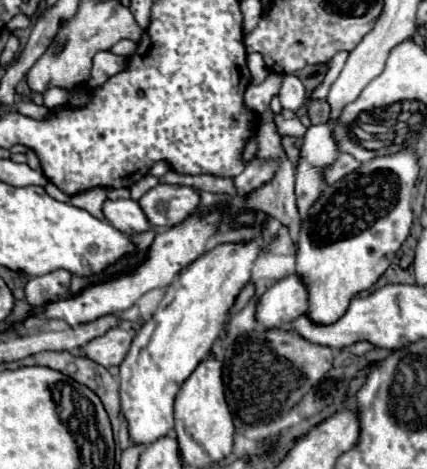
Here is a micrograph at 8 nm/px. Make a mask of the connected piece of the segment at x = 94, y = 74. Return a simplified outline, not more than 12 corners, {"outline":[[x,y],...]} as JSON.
{"outline":[[99,51],[87,88],[105,83],[125,67],[125,57]]}

